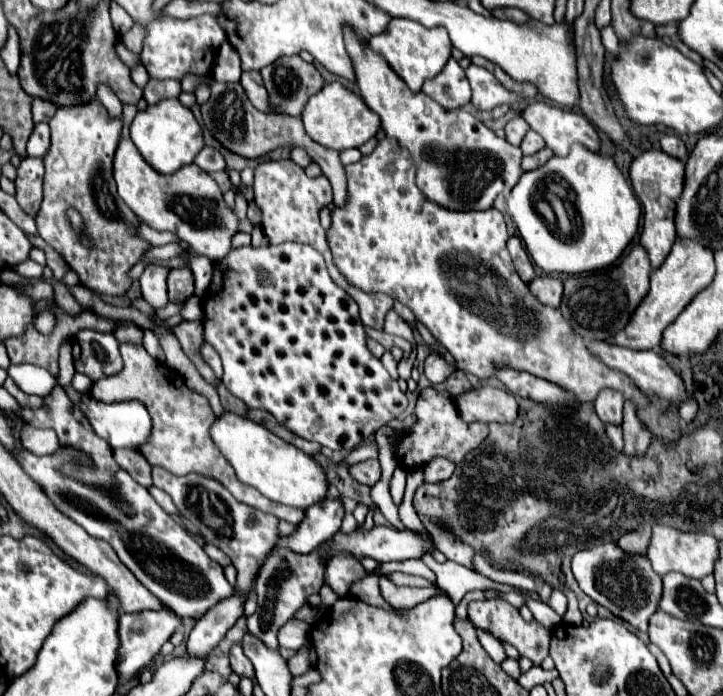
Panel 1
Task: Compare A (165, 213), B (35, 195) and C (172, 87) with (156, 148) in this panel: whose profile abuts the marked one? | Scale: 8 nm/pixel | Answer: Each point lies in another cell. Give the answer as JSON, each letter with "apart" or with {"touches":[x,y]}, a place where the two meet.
{"A":{"touches":[152,165]},"B":"apart","C":{"touches":[162,100]}}

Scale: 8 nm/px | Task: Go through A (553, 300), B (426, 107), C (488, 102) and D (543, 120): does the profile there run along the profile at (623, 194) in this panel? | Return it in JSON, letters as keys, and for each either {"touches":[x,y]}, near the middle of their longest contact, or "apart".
{"A":{"touches":[551,274]},"B":{"touches":[515,183]},"C":"apart","D":{"touches":[571,146]}}

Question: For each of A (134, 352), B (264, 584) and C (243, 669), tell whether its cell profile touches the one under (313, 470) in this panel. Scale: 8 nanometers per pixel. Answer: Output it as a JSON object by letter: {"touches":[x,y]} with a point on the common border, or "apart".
{"A":{"touches":[239,479]},"B":"apart","C":"apart"}

